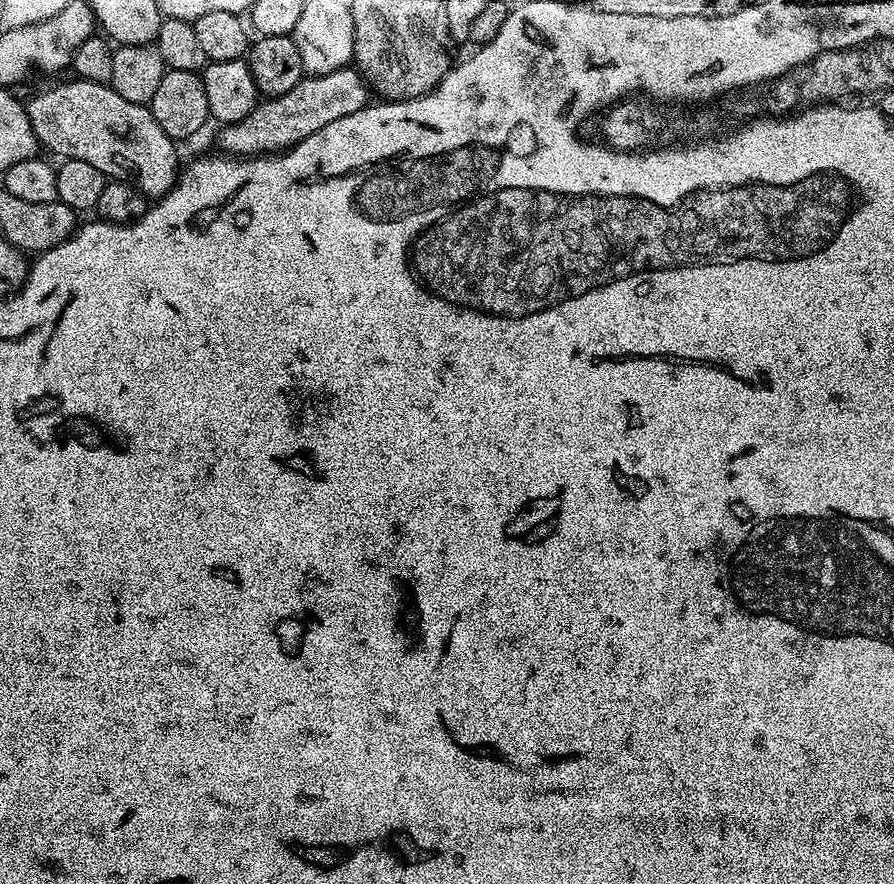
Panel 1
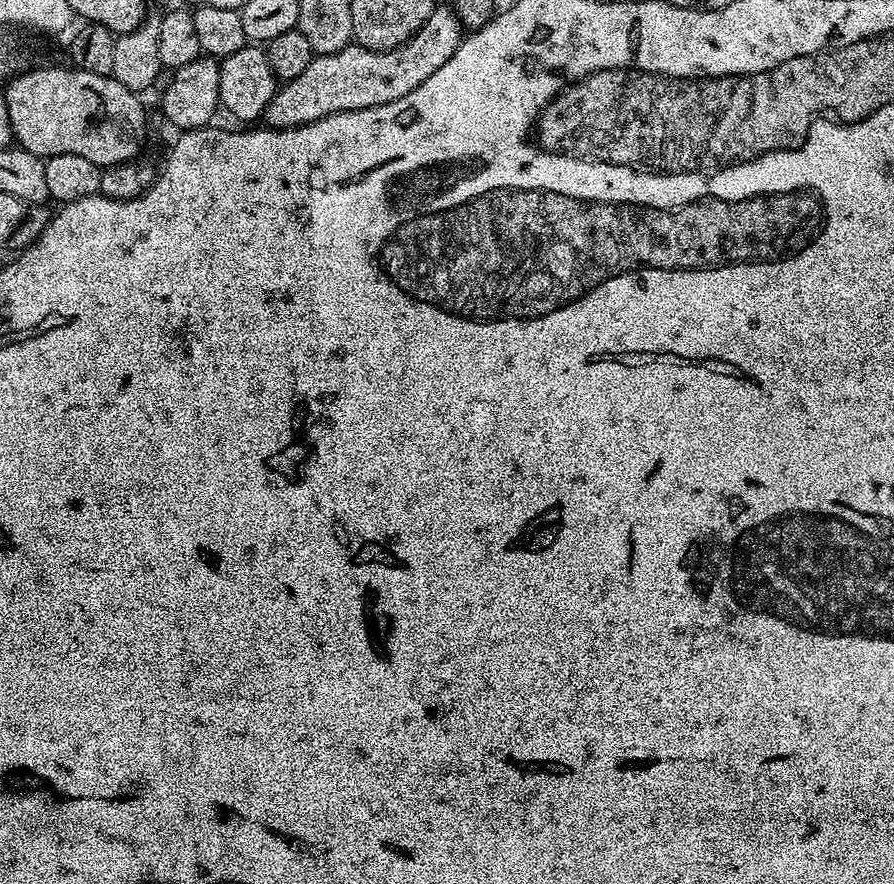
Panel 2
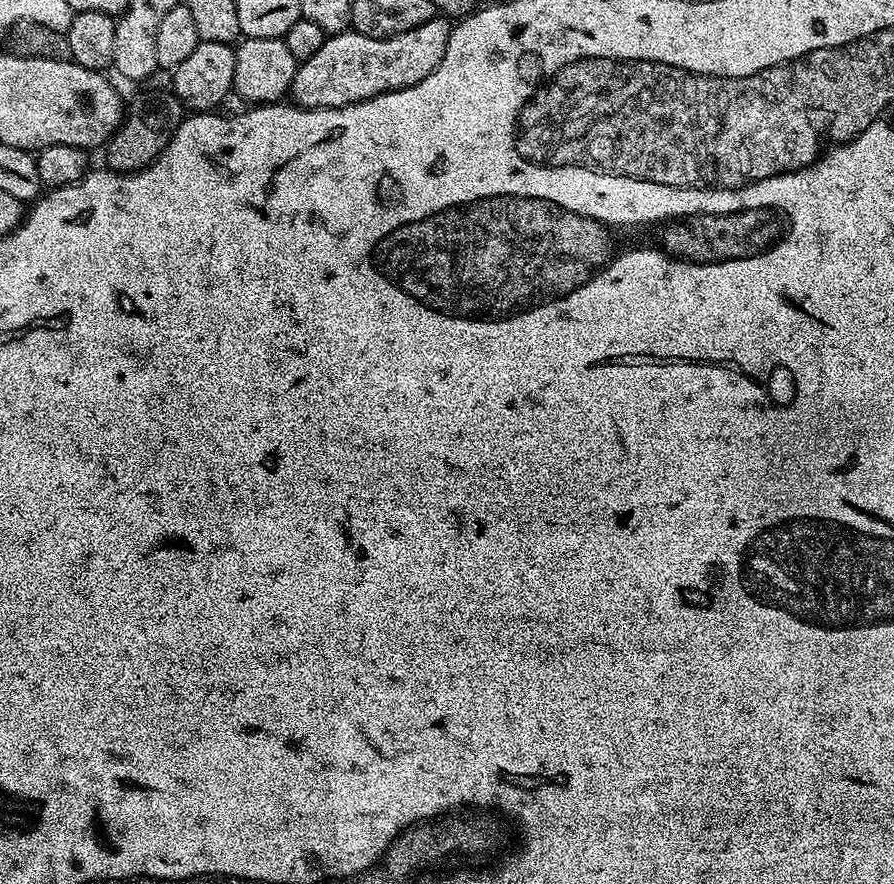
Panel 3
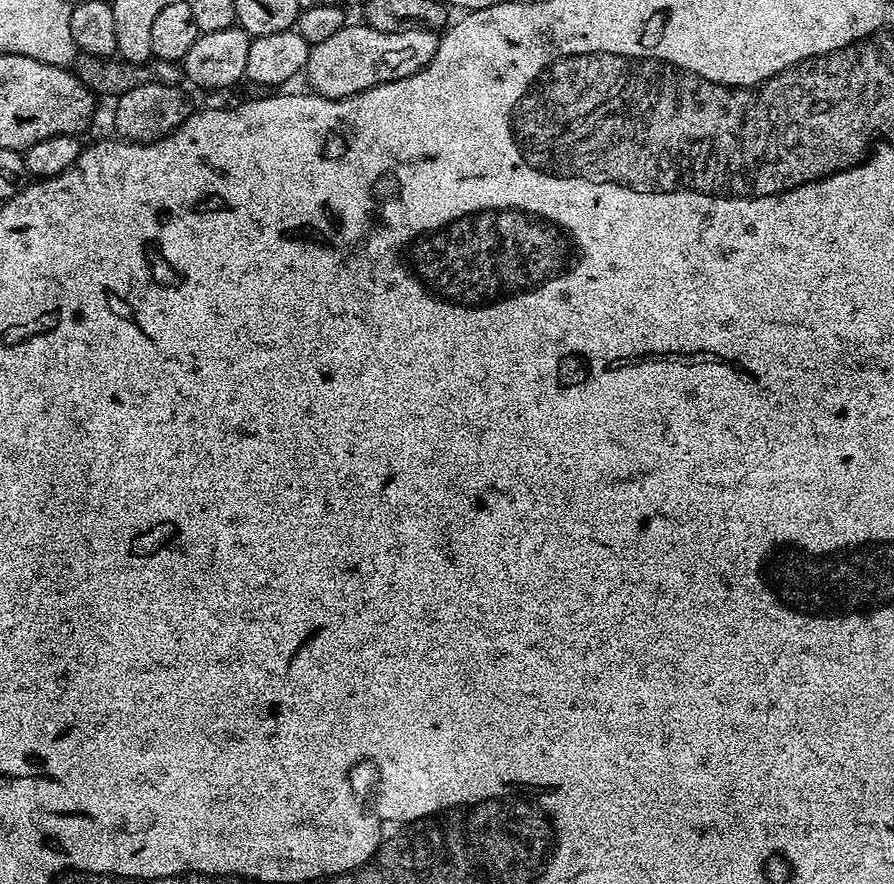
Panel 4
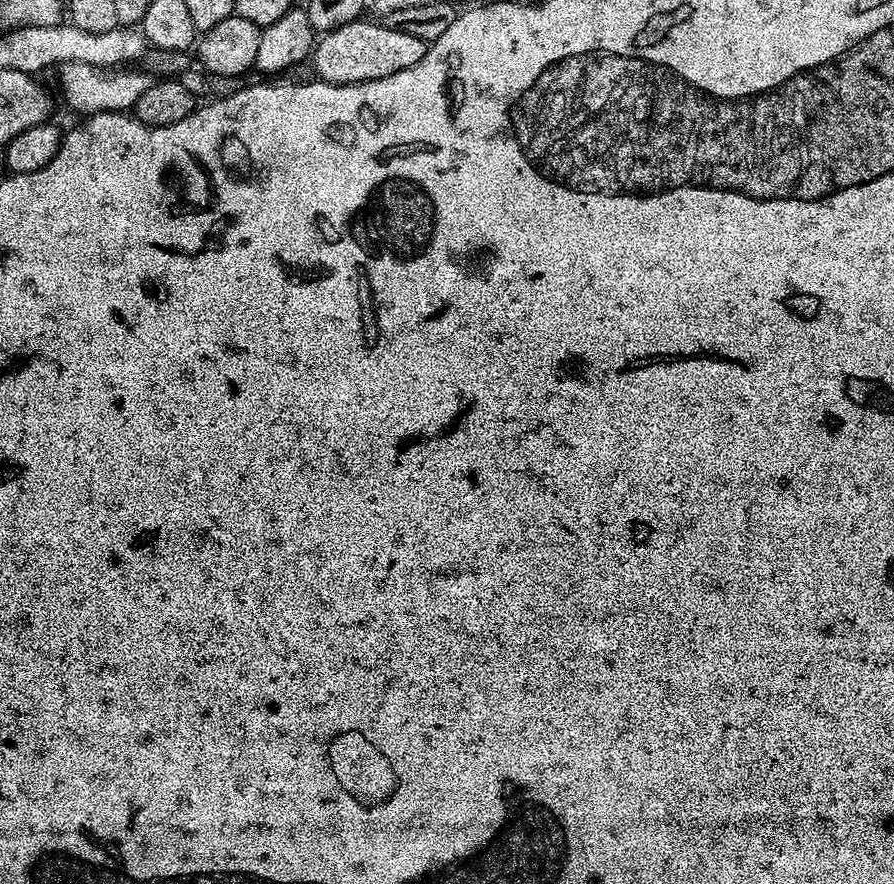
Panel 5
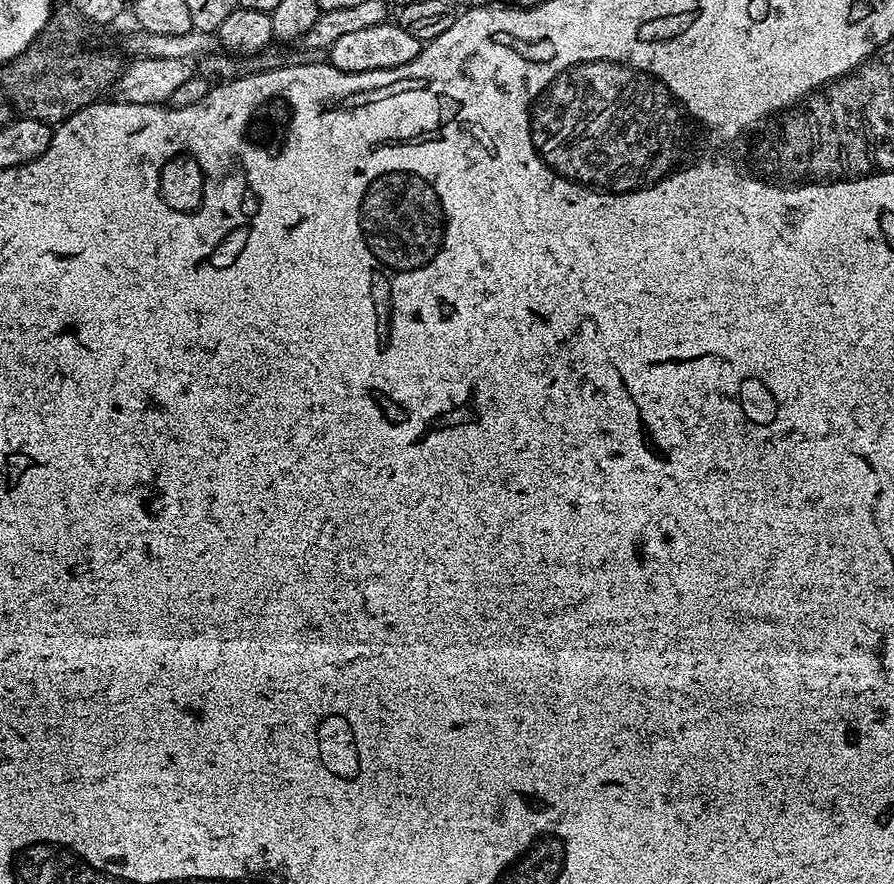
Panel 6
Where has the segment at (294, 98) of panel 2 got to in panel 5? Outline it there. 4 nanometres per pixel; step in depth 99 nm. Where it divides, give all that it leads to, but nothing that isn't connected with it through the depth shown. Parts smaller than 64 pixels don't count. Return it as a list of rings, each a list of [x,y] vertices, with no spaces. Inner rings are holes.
[[[361,18],[341,28],[335,28],[333,32],[323,33],[313,47],[310,64],[316,67],[315,75],[327,84],[361,84],[364,80],[386,78],[398,70],[414,66],[424,57],[425,47],[426,42],[422,38],[414,38],[414,34],[388,28],[382,22],[371,24],[368,18]]]

